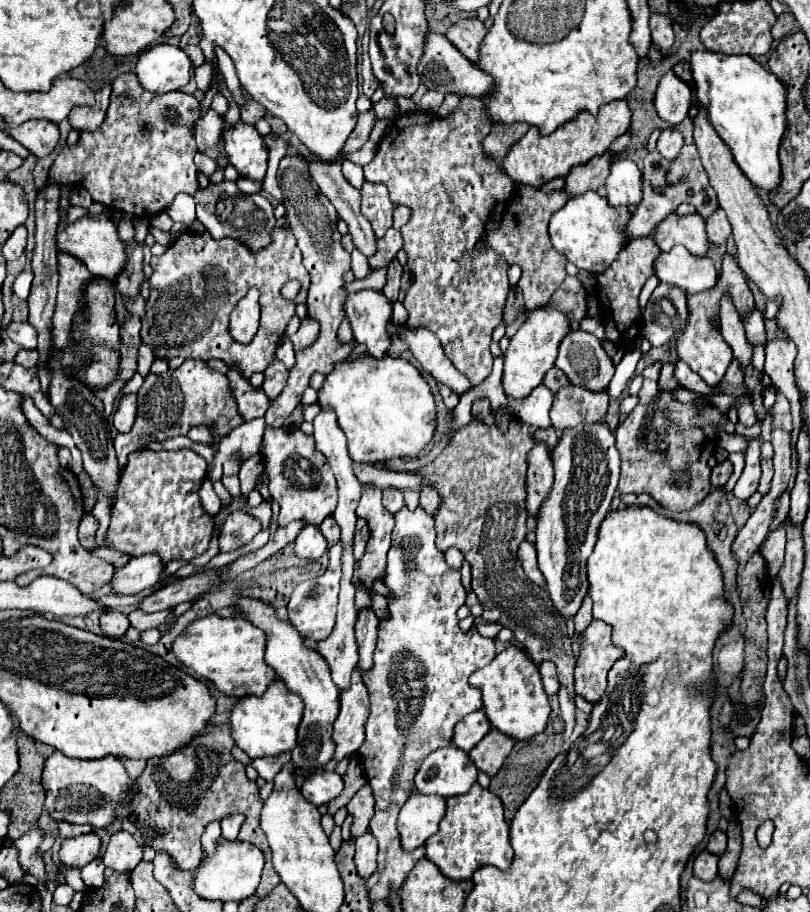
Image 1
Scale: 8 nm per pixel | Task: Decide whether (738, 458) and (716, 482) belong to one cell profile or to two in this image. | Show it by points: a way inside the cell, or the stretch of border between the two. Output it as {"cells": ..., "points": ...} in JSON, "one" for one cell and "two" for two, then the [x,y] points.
{"cells":"two","points":[[725,487],[729,478],[733,474],[733,464],[728,460]]}

